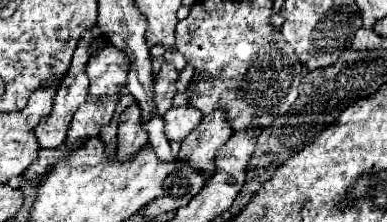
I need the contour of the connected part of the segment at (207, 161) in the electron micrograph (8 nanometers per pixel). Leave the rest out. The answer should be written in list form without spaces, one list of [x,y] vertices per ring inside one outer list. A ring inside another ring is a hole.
[[[215,109],[205,115],[201,125],[189,133],[179,149],[179,157],[185,157],[187,165],[201,169],[205,175],[213,169],[217,151],[233,135],[233,127],[225,119],[225,109]]]

